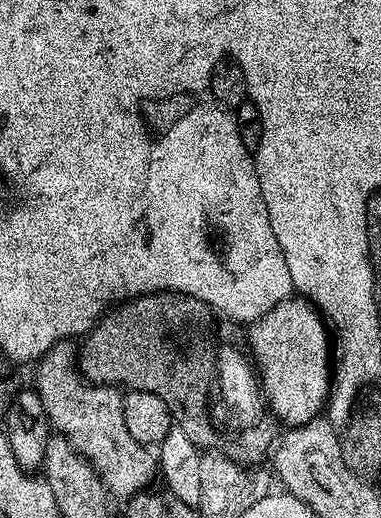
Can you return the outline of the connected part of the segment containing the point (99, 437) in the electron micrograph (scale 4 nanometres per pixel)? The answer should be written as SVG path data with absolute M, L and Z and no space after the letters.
M59 342L42 357L37 365L38 377L33 387L36 389L40 402L44 406L51 429L65 436L75 450L94 467L96 474L102 480L107 493L111 497L129 498L138 492L149 489L156 480L156 456L147 445L136 442L132 434L128 434L128 426L124 422L124 396L117 387L105 384L87 383L76 367L76 348L73 343Z

